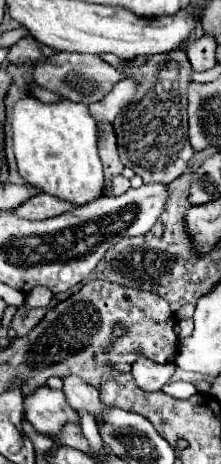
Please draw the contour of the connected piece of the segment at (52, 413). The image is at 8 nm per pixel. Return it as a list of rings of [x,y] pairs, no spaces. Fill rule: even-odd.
[[[38,387],[34,395],[26,395],[24,411],[32,427],[50,439],[58,437],[68,423],[80,425],[80,417],[68,405],[64,391],[54,391],[50,387]]]

